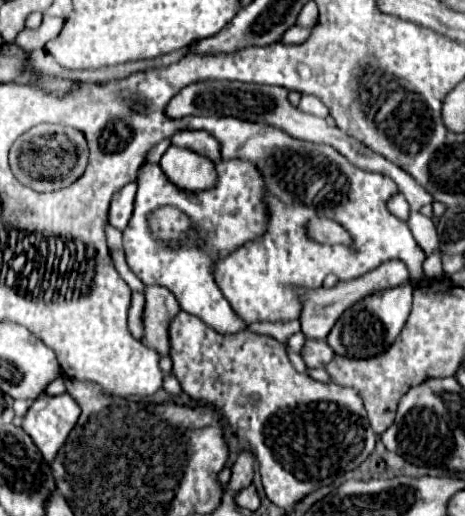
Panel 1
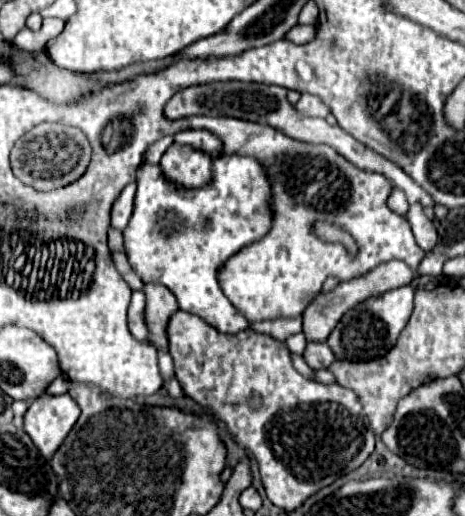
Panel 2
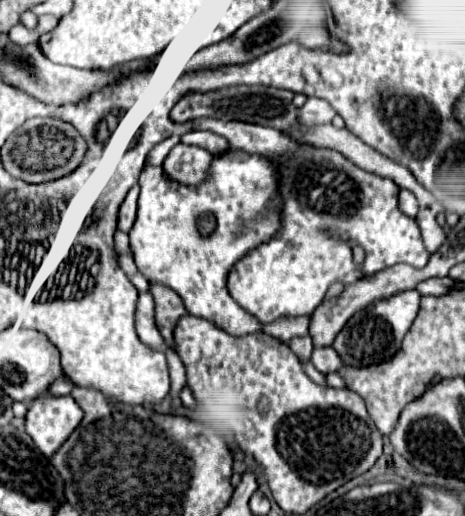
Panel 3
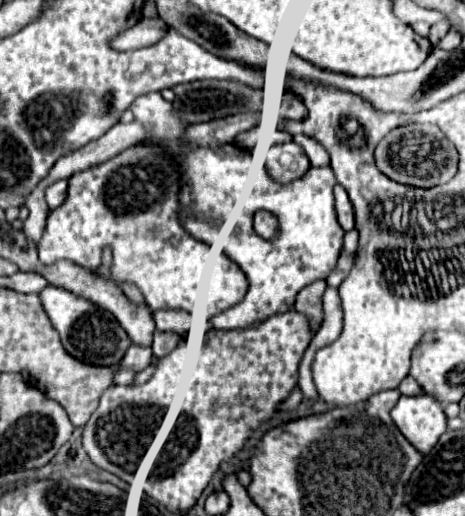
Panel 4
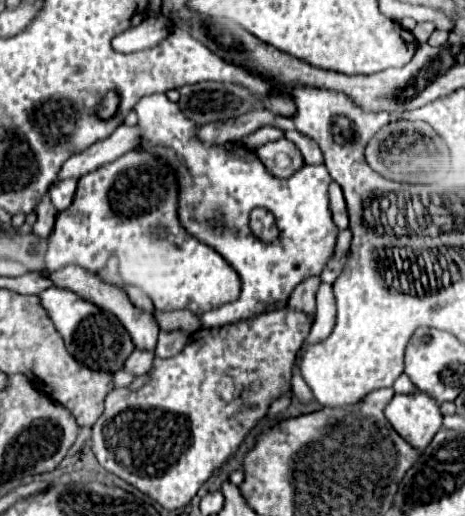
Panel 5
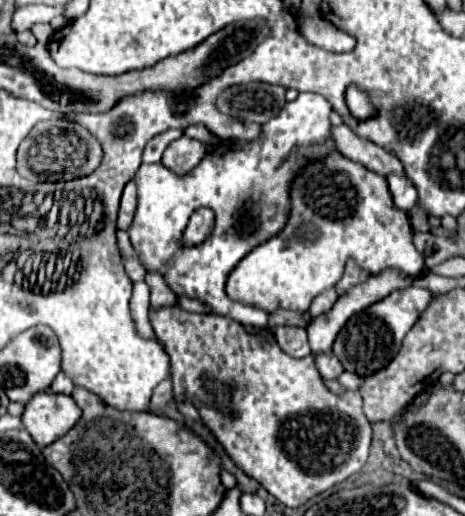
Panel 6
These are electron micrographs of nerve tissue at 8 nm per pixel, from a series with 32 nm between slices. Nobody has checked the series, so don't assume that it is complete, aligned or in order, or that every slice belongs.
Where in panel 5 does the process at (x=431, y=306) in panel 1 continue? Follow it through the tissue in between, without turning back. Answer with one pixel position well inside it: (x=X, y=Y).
(x=17, y=336)

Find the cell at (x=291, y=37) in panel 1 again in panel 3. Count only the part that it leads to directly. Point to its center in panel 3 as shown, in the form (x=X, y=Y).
(x=316, y=38)

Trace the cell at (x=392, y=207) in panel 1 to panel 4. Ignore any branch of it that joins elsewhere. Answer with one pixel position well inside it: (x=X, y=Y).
(x=54, y=195)

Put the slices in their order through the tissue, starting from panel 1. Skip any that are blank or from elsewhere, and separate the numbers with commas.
1, 2, 3, 4, 5, 6

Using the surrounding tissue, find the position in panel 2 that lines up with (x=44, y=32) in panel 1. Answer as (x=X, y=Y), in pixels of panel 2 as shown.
(x=44, y=32)

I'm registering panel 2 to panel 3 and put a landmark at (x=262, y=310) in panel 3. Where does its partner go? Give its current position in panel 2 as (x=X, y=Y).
(x=255, y=307)

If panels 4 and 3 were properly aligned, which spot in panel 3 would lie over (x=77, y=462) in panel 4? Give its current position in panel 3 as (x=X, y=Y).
(x=386, y=468)

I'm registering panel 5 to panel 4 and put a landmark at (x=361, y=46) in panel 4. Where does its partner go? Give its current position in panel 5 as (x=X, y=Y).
(x=350, y=43)

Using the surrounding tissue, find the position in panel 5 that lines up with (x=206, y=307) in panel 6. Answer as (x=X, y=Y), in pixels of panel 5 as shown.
(x=258, y=307)

